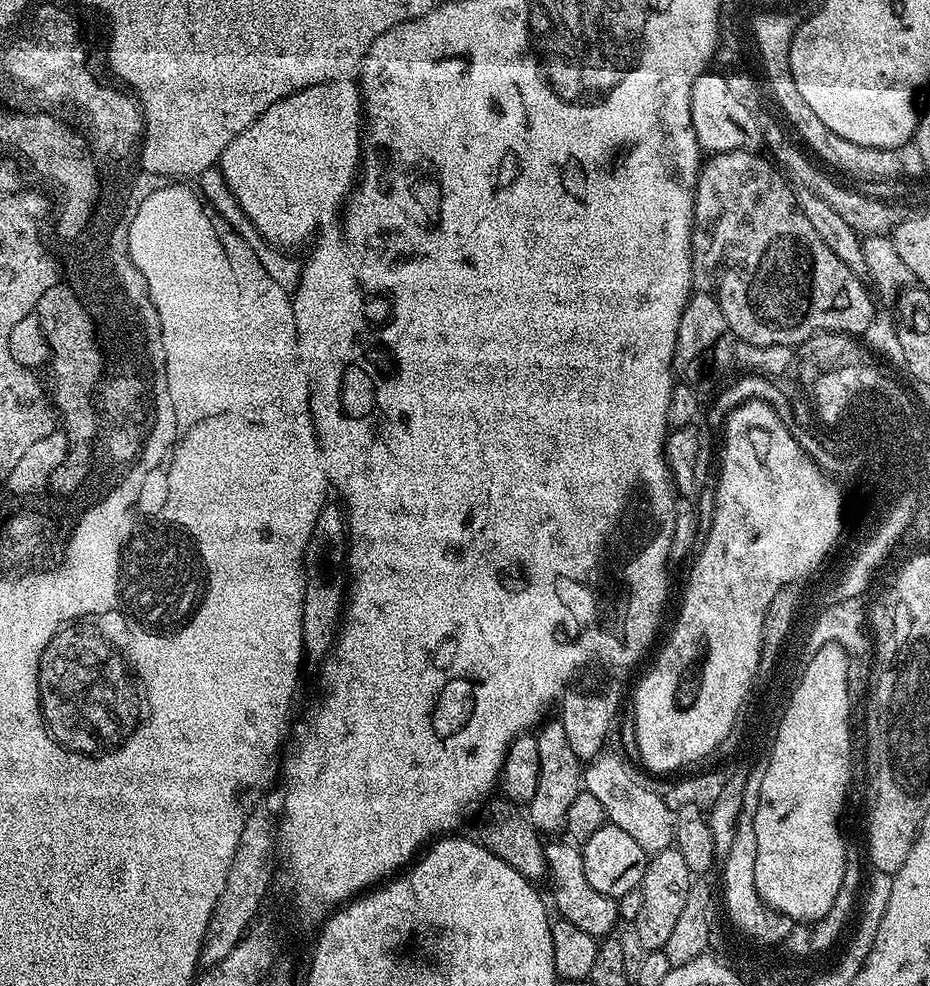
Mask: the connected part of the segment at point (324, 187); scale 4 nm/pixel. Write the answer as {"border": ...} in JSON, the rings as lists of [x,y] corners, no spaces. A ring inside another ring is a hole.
{"border":[[[352,78],[342,80],[331,80],[325,84],[315,84],[301,92],[290,94],[286,98],[276,100],[274,106],[270,106],[261,114],[242,134],[238,134],[238,138],[234,138],[234,142],[230,142],[230,146],[226,146],[226,150],[220,155],[218,167],[220,173],[224,175],[224,181],[227,182],[228,188],[234,194],[234,198],[238,202],[238,206],[242,206],[242,210],[246,214],[246,218],[250,222],[254,222],[254,226],[258,230],[258,234],[262,234],[262,238],[270,244],[275,244],[281,250],[296,250],[299,244],[304,244],[316,232],[319,224],[328,224],[332,219],[341,215],[342,209],[345,207],[346,201],[358,180],[360,171],[360,158],[362,155],[362,101],[360,99],[360,90],[357,81]]]}

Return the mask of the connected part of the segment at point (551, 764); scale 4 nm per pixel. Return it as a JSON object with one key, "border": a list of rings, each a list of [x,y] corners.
{"border":[[[559,718],[545,719],[535,733],[538,750],[538,790],[534,790],[534,798],[526,806],[526,815],[541,834],[561,832],[566,829],[566,810],[574,803],[574,798],[582,790],[582,761],[570,750],[566,742],[566,730],[562,730]]]}

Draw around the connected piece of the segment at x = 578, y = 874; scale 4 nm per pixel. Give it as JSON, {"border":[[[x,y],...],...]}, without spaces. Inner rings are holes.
{"border":[[[551,842],[545,843],[544,846],[544,857],[546,858],[546,862],[548,863],[548,871],[546,873],[547,879],[552,879],[552,900],[551,903],[554,905],[556,903],[556,908],[558,911],[559,919],[565,920],[566,922],[574,922],[574,926],[580,927],[581,930],[586,930],[586,934],[590,934],[591,936],[597,937],[597,938],[604,938],[609,935],[608,932],[611,930],[612,927],[615,926],[615,924],[618,924],[618,921],[620,920],[620,915],[618,914],[618,906],[616,905],[617,897],[615,896],[607,896],[606,894],[598,894],[598,890],[594,890],[594,886],[590,886],[590,882],[586,879],[586,870],[584,869],[584,853],[581,851],[579,847],[573,846],[571,843],[568,844],[551,844]]]}

